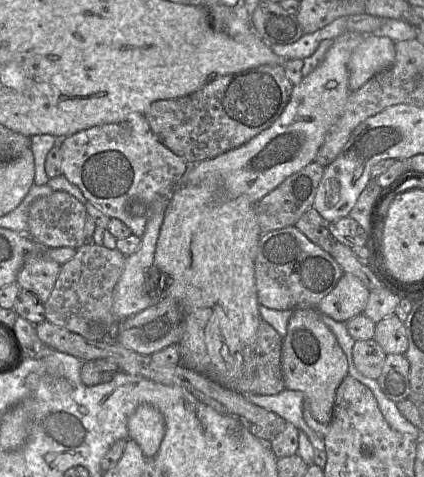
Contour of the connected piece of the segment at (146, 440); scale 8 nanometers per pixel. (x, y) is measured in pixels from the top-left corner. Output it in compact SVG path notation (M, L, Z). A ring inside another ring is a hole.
M141 404L127 423L129 439L136 442L146 458L155 457L165 435L165 420L150 404Z

